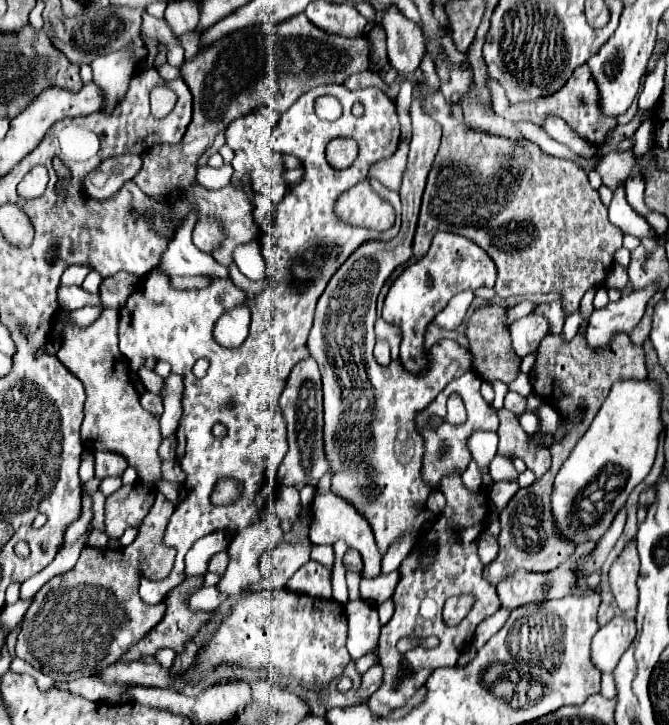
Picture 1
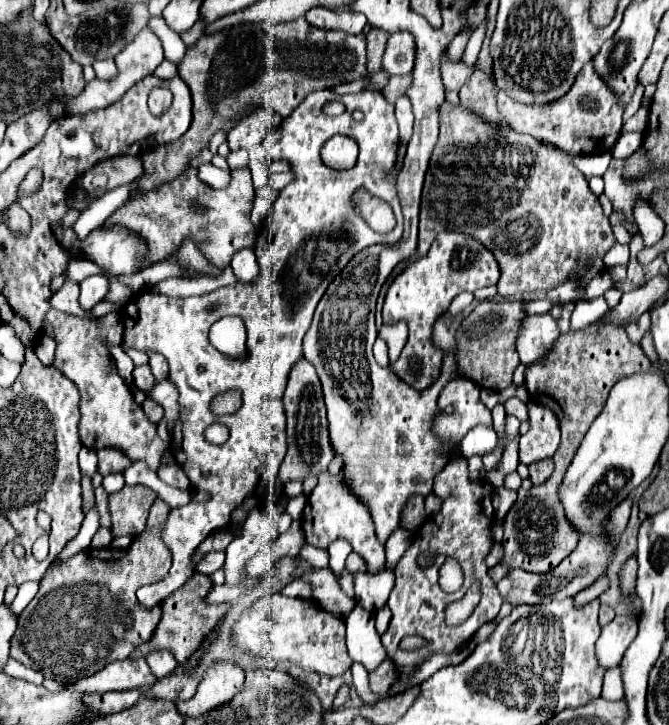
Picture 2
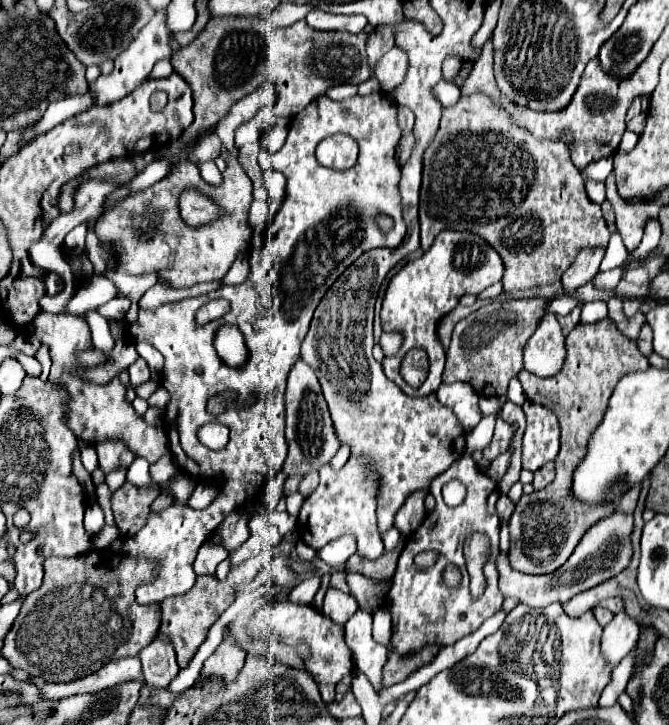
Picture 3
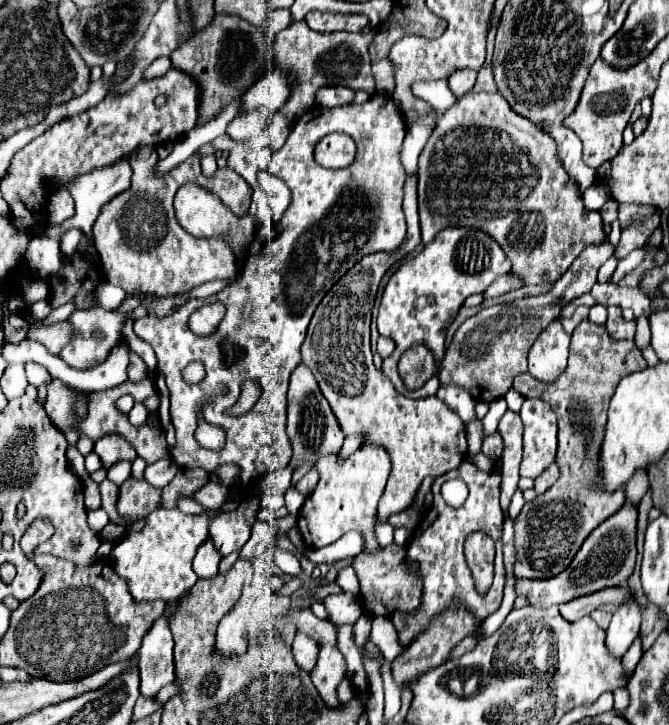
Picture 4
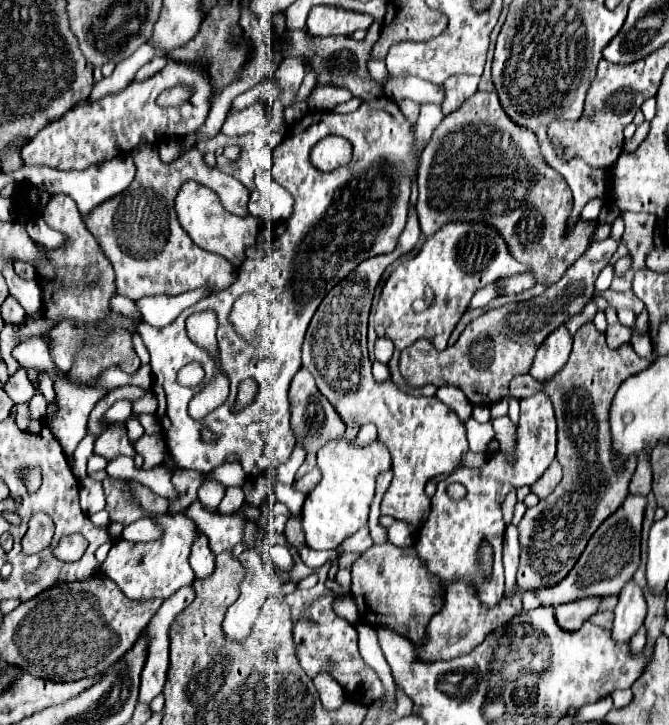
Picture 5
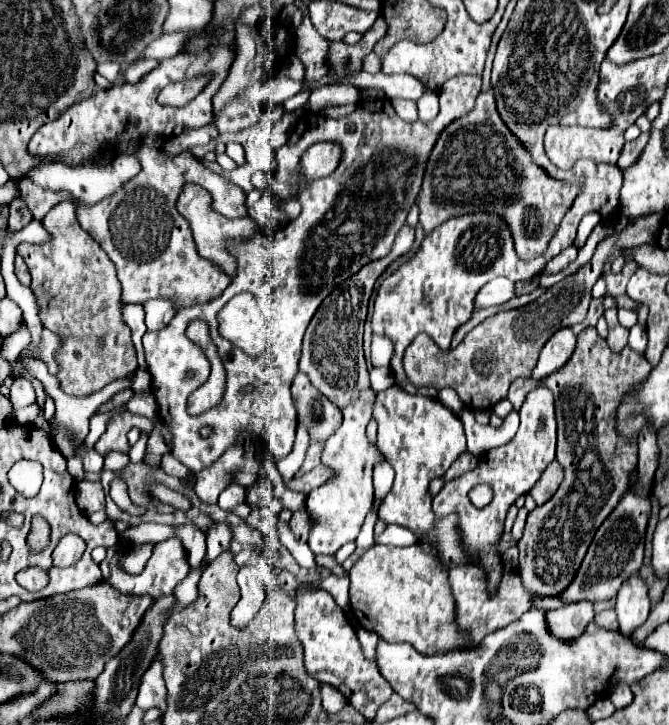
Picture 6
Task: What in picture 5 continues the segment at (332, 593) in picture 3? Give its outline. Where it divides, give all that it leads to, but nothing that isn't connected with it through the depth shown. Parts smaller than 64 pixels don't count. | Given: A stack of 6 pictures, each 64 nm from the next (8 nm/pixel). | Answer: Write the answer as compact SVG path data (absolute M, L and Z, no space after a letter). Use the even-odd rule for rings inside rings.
M346 596L344 600L338 600L338 598L336 598L336 612L338 612L344 620L348 620L348 622L352 622L352 624L358 624L356 604L352 602L352 596Z

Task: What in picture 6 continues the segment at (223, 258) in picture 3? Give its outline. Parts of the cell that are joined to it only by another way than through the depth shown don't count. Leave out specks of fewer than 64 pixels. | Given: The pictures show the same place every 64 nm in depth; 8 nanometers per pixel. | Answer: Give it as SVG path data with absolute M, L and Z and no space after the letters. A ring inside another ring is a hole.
M140 146L136 150L136 156L140 158L142 172L136 178L128 180L118 192L94 206L78 202L68 192L42 188L28 178L18 180L18 190L36 220L44 218L50 208L64 200L70 200L76 206L76 218L80 226L84 226L84 230L114 262L126 304L144 304L152 298L164 298L174 302L176 308L188 308L214 300L230 284L230 278L222 270L216 270L212 262L198 256L192 234L188 232L190 226L186 218L176 210L176 196L180 196L186 184L198 184L212 196L212 210L228 218L242 218L248 216L244 204L246 194L236 184L208 170L190 152L168 156L164 154L164 150Z

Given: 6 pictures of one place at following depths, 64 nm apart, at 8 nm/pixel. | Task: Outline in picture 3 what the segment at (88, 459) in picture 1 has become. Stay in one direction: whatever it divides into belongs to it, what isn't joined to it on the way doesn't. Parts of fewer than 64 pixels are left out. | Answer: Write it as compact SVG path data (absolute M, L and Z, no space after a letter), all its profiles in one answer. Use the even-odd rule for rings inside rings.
M87 446L80 451L81 461L88 470L88 472L93 472L94 468L98 468L98 457L93 446Z

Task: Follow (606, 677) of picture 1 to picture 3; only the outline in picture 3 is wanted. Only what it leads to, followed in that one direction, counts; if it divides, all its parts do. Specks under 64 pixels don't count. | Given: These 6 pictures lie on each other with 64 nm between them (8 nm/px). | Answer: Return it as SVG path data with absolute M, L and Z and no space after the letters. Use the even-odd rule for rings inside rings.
M636 648L630 650L630 654L614 668L614 674L612 674L612 682L604 688L602 696L600 696L600 702L598 706L612 706L616 704L618 696L626 690L626 684L628 684L628 678L632 674L632 668L634 668L634 662L636 662Z

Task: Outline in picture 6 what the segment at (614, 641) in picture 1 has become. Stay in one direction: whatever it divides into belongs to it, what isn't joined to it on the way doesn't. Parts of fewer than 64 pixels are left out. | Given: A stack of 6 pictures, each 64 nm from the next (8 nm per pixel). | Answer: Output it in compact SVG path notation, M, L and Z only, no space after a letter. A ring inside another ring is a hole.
M632 574L620 586L616 598L618 598L616 614L620 622L620 634L630 636L632 630L636 630L648 618L648 612L650 612L648 586L638 574Z

